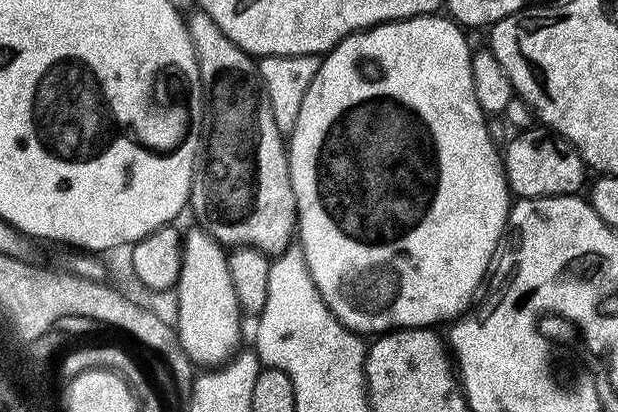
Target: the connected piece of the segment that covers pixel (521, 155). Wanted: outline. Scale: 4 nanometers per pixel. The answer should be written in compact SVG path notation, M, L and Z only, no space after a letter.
M533 125L522 131L510 144L504 147L504 170L506 184L518 199L543 199L557 195L578 195L588 168L578 151L568 140L555 135L553 131Z

